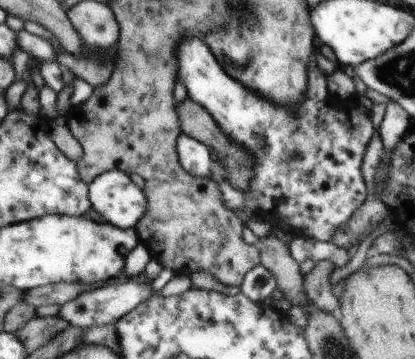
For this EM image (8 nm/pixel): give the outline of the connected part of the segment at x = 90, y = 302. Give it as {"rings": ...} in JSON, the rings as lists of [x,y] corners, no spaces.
{"rings":[[[130,279],[124,284],[108,284],[104,288],[92,288],[84,291],[76,300],[61,307],[59,314],[70,325],[82,328],[116,326],[123,316],[129,315],[135,311],[137,306],[146,302],[153,294],[149,280]]]}

